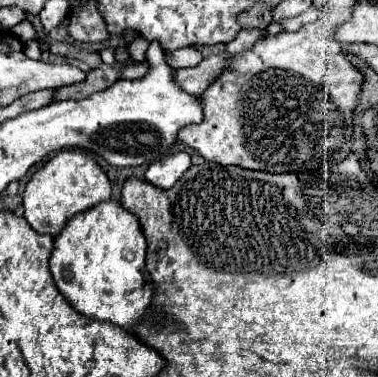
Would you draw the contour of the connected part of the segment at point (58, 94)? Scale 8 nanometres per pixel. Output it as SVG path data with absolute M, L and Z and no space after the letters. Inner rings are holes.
M120 62L116 66L100 64L98 68L88 72L84 82L80 82L76 86L62 86L62 88L58 88L54 92L54 102L60 102L60 100L82 100L82 98L88 98L94 92L102 92L102 90L110 88L118 80L122 66L124 64L120 64Z

